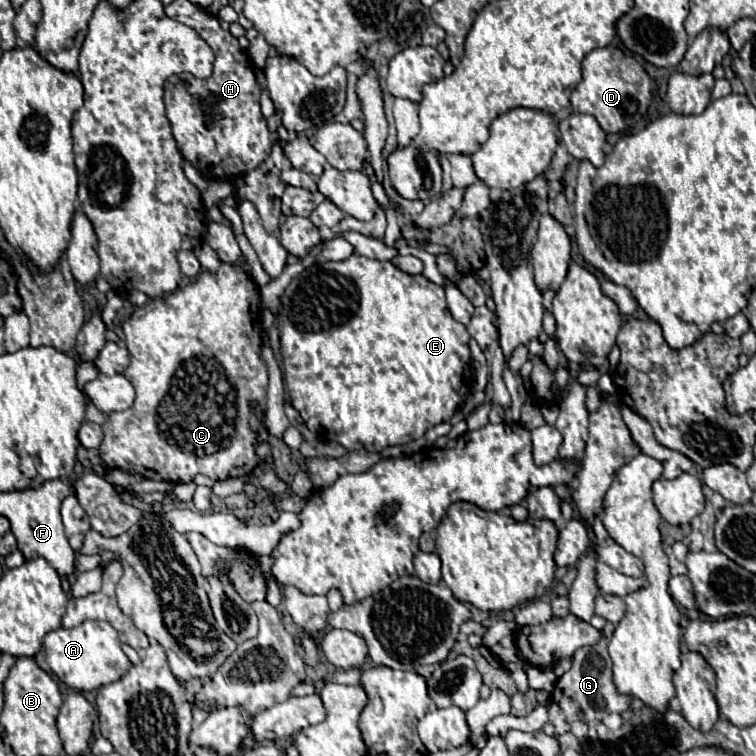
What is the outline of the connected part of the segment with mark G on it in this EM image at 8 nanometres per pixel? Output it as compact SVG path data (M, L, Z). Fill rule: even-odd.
M603 636L599 640L599 644L595 646L585 646L585 648L579 648L573 656L573 666L569 672L565 672L559 680L557 680L557 688L563 692L561 700L553 700L549 704L549 712L551 712L551 722L555 726L555 734L565 734L569 732L569 726L571 726L571 718L577 718L577 710L583 710L585 712L585 720L587 722L593 722L593 720L603 720L607 714L623 714L627 708L629 708L629 702L631 698L629 696L623 696L615 690L613 686L613 680L611 680L611 658L607 654L607 638Z

